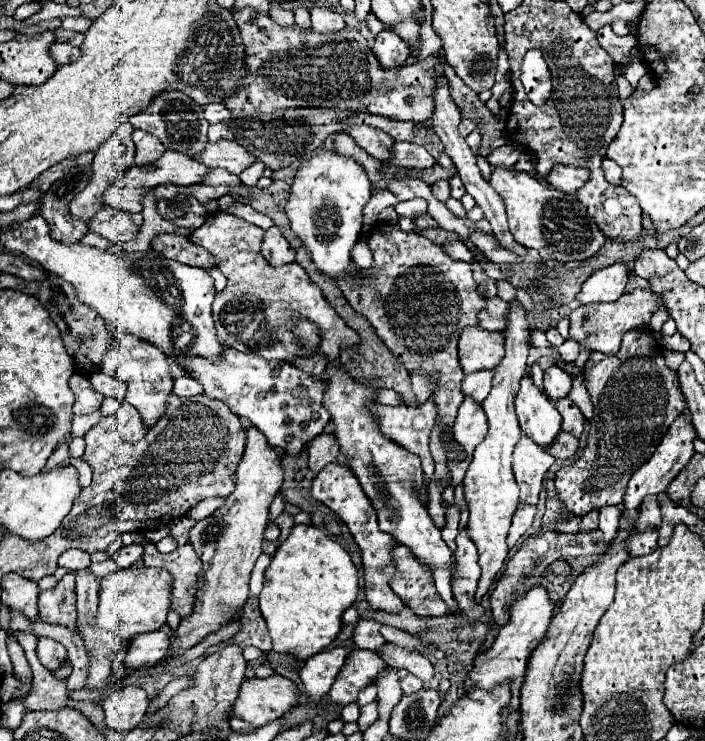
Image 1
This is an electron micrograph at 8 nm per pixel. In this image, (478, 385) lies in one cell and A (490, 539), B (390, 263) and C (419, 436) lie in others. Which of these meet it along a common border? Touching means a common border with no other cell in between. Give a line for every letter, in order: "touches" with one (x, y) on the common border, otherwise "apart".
A: touches (491, 387)
B: touches (461, 385)
C: apart

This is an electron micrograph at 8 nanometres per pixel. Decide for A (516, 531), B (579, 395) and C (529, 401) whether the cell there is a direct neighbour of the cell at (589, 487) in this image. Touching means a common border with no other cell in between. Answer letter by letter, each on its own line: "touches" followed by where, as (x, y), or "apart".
A: apart
B: touches (590, 398)
C: apart

